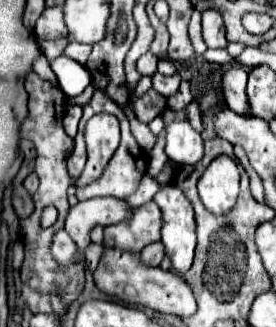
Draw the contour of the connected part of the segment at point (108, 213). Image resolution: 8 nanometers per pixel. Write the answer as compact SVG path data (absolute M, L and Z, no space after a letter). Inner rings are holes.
M92 198L78 202L70 208L64 230L76 242L78 250L86 250L90 244L90 232L94 226L108 226L122 222L130 214L130 206L118 198Z

